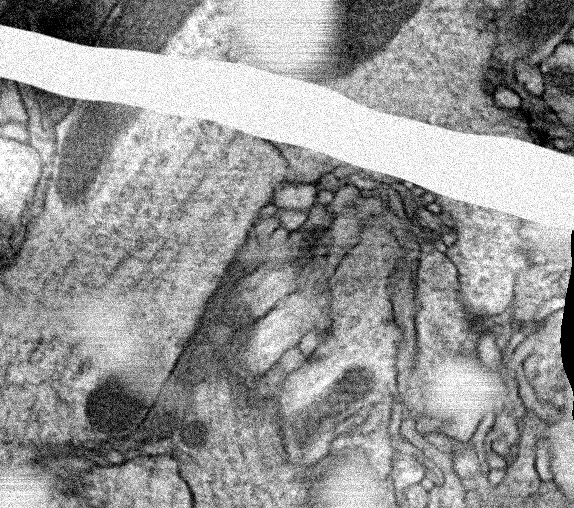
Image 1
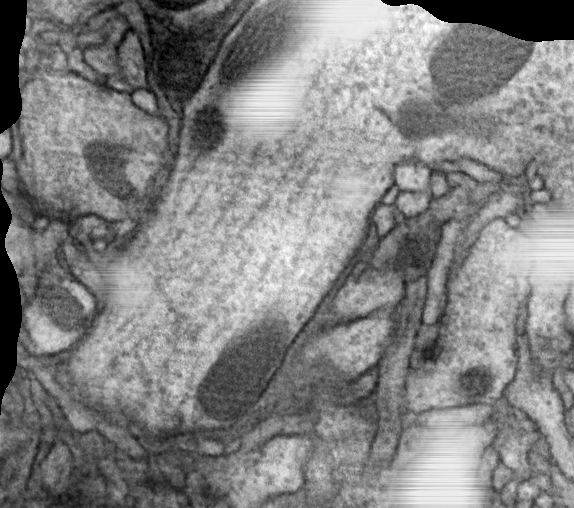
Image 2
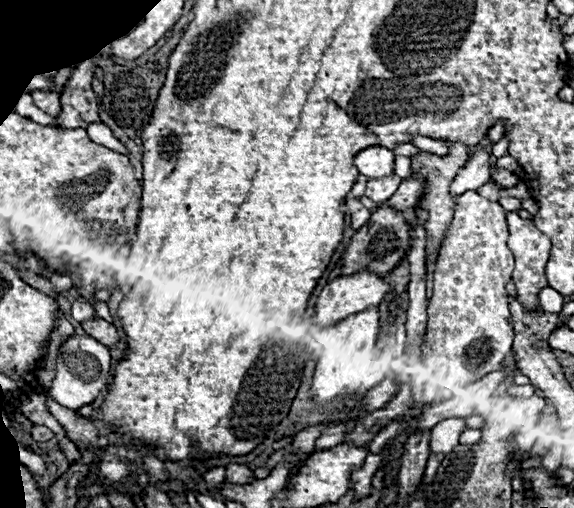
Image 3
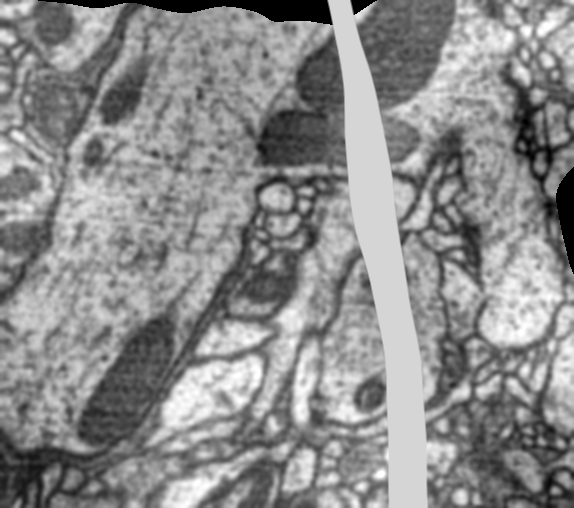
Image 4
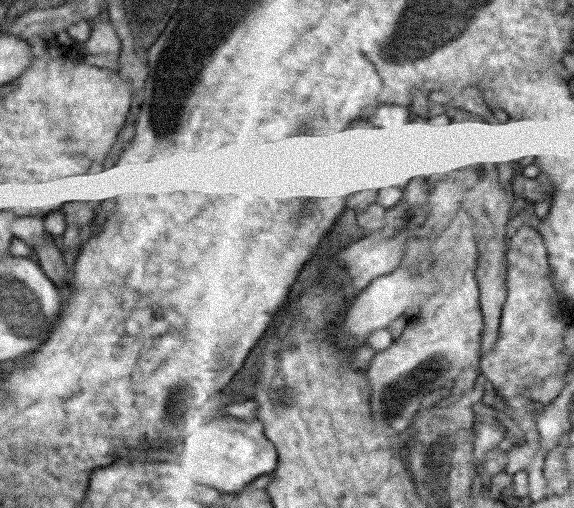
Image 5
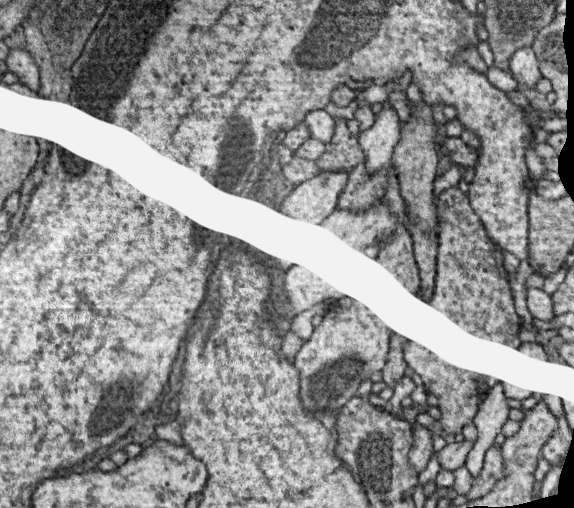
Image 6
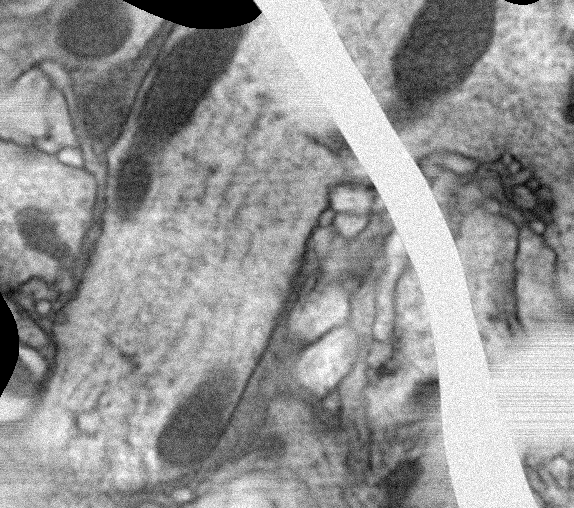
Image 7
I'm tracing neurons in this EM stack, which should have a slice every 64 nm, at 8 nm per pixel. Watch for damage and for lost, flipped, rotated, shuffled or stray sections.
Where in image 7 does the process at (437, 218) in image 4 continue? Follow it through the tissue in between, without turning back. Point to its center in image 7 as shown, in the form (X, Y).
(524, 198)

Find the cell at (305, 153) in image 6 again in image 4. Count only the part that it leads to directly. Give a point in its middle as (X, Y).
(281, 226)

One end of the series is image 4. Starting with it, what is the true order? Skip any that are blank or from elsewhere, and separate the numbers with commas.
4, 3, 2, 7, 1, 5, 6

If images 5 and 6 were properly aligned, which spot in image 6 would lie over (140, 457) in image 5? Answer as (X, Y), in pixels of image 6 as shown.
(77, 467)

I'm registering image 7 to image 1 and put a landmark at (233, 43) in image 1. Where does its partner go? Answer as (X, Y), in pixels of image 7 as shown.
(262, 109)

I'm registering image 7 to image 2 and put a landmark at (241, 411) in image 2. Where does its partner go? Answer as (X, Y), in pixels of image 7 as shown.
(202, 455)

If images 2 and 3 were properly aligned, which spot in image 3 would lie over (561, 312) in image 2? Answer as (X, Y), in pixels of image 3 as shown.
(547, 273)

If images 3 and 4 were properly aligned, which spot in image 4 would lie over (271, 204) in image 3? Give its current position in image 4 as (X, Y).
(175, 230)

